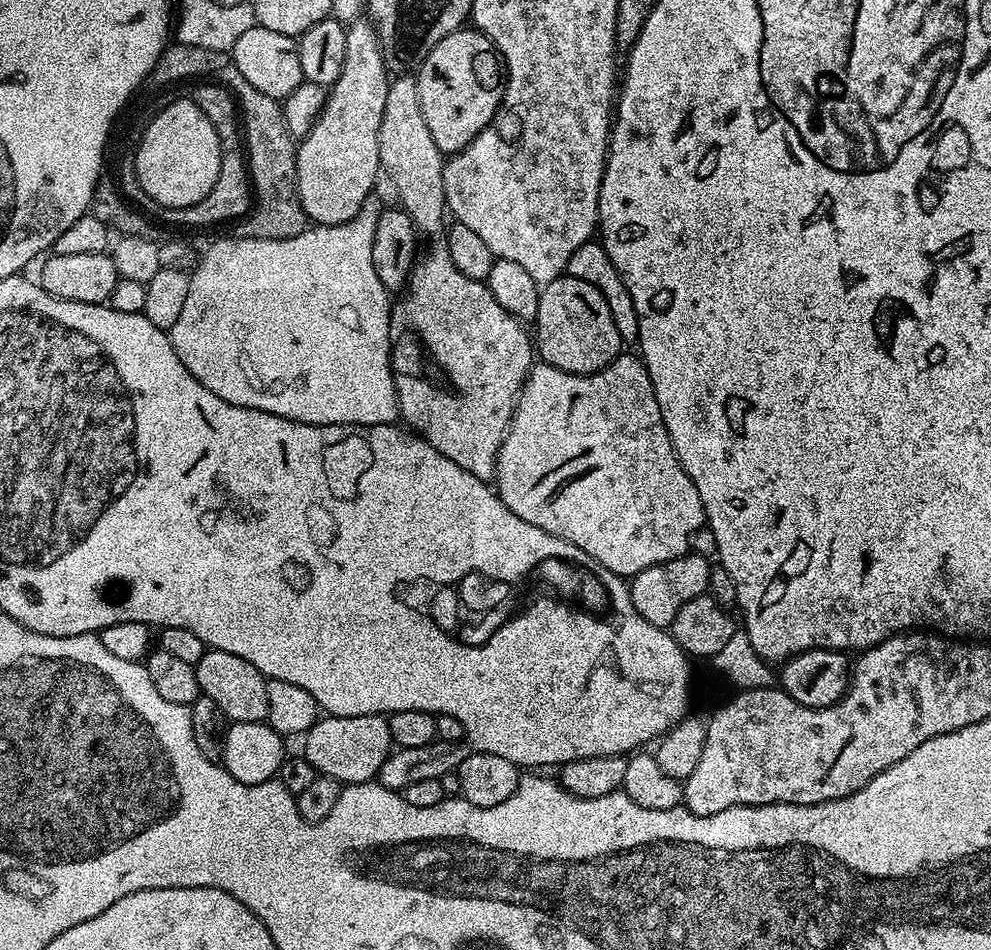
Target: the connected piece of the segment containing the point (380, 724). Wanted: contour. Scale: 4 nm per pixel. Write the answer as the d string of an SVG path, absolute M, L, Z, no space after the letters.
M330 716L317 719L315 726L302 737L302 754L321 776L329 776L341 785L367 784L375 781L394 745L387 719L378 716Z

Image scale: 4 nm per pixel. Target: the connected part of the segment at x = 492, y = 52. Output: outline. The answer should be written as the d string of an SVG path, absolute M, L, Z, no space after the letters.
M475 27L446 34L428 57L419 61L415 77L422 118L426 118L430 138L442 153L461 152L501 111L505 82L502 61L492 43Z

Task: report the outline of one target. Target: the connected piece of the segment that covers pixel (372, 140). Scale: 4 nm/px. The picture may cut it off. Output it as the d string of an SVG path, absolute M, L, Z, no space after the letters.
M367 18L353 20L346 28L346 62L342 74L327 89L324 108L313 128L296 149L296 189L305 217L313 225L345 224L369 203L376 175L381 175L378 130L390 73L378 42L376 25Z

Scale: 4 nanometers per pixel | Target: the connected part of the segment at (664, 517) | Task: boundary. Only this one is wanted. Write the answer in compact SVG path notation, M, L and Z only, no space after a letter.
M621 354L610 366L601 372L591 372L588 376L570 374L566 370L558 370L543 362L533 363L528 377L524 380L524 388L516 401L516 410L512 413L512 425L508 427L506 438L500 447L496 459L496 475L494 488L502 503L508 507L522 522L530 522L530 526L538 526L538 530L546 530L546 534L554 534L554 538L562 538L578 550L590 554L594 562L606 566L615 576L631 578L642 570L654 566L658 562L670 562L679 556L689 555L692 535L701 527L705 527L704 507L702 498L698 498L698 490L694 482L686 474L676 456L674 446L670 442L670 434L662 422L662 410L658 410L658 398L654 398L654 386L650 382L650 374L639 355Z

